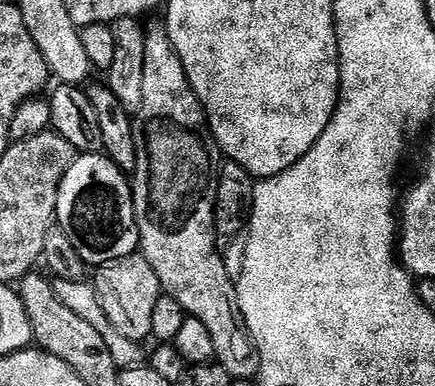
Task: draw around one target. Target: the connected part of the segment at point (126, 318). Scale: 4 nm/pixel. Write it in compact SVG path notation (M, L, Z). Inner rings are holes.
M143 253L127 255L118 261L105 263L103 267L95 268L96 295L100 298L99 310L122 333L122 337L130 337L130 341L138 344L145 342L152 334L150 320L154 317L154 305L158 305L162 294L158 273L150 269L150 261L146 261Z

